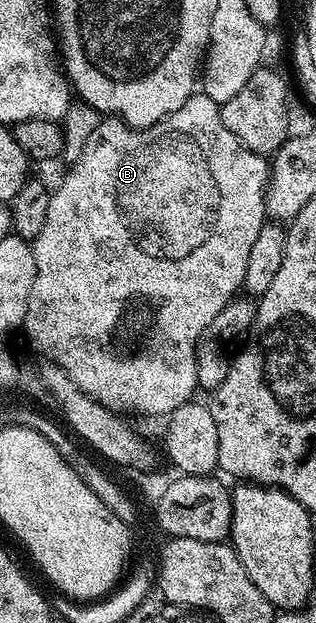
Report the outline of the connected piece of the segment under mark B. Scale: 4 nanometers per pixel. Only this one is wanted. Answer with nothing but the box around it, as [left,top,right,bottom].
[21,93,269,417]

